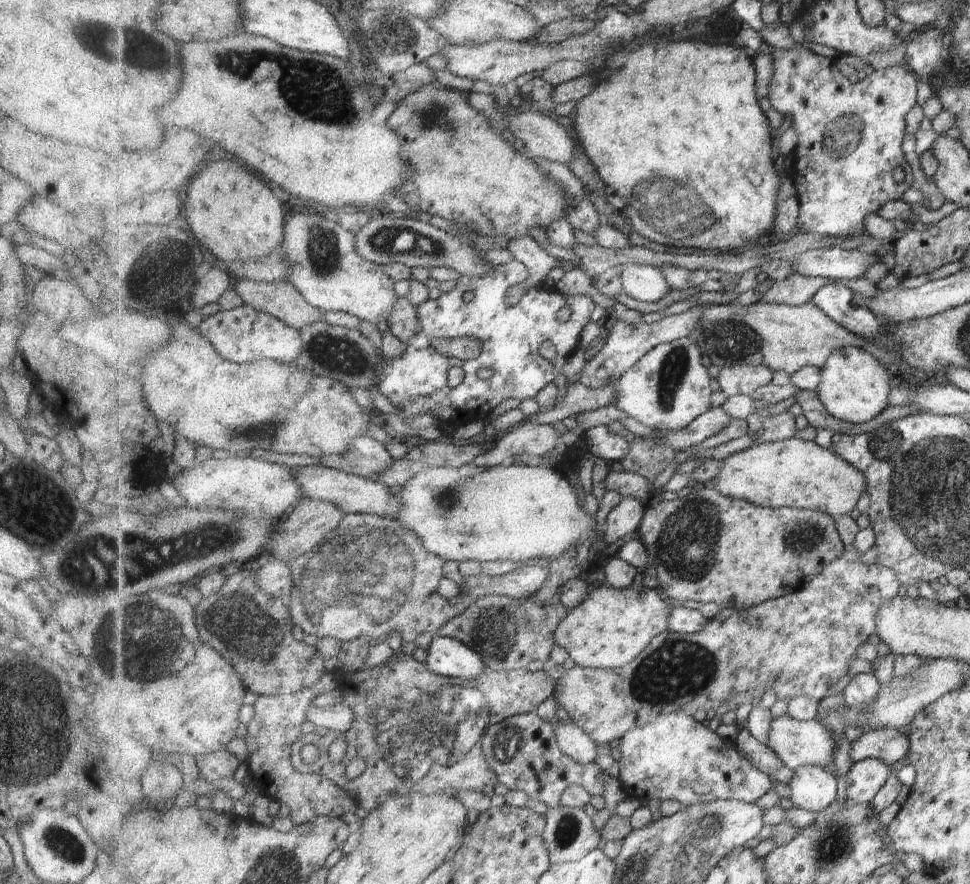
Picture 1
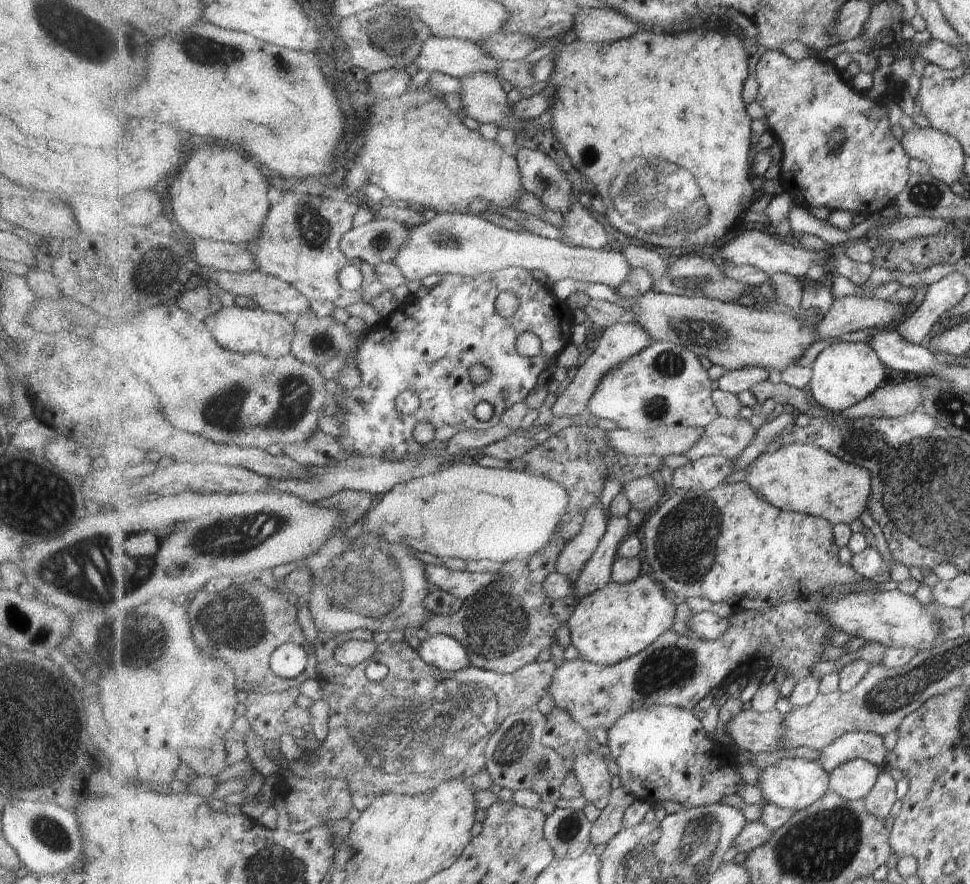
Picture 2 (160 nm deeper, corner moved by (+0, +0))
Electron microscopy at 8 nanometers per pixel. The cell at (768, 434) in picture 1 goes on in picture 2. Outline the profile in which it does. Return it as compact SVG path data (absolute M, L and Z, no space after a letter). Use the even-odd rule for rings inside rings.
M720 415L704 428L703 436L690 448L685 455L689 462L698 461L703 457L721 455L734 459L747 448L755 438L756 429L753 424L740 417L729 418Z

